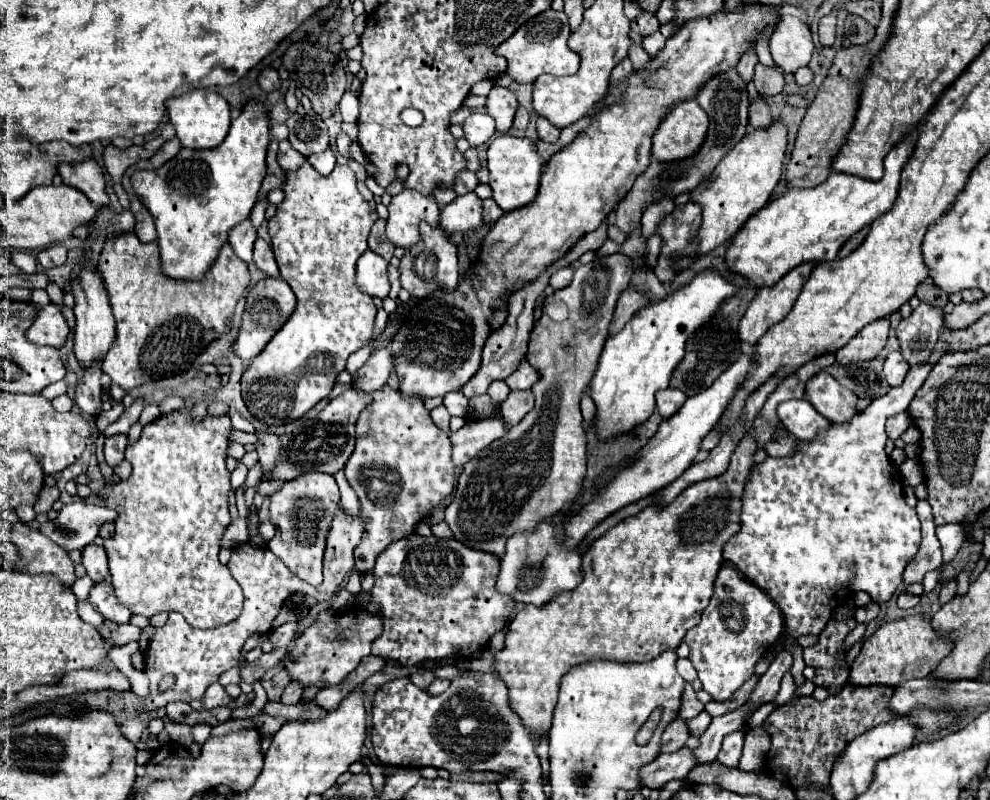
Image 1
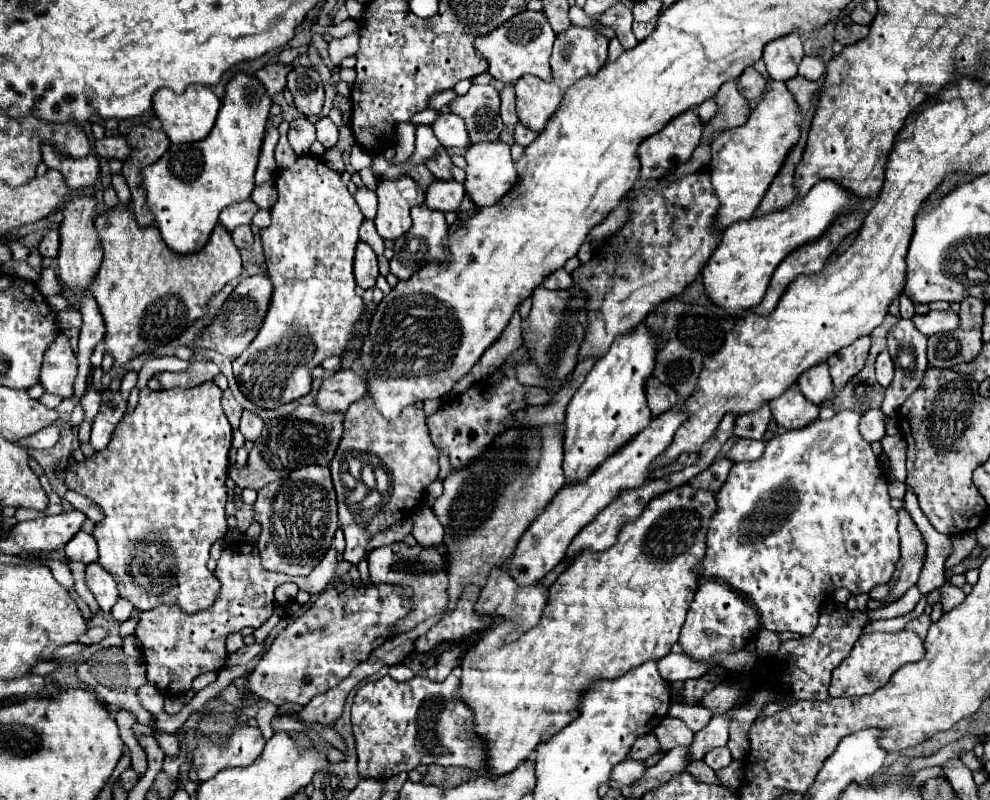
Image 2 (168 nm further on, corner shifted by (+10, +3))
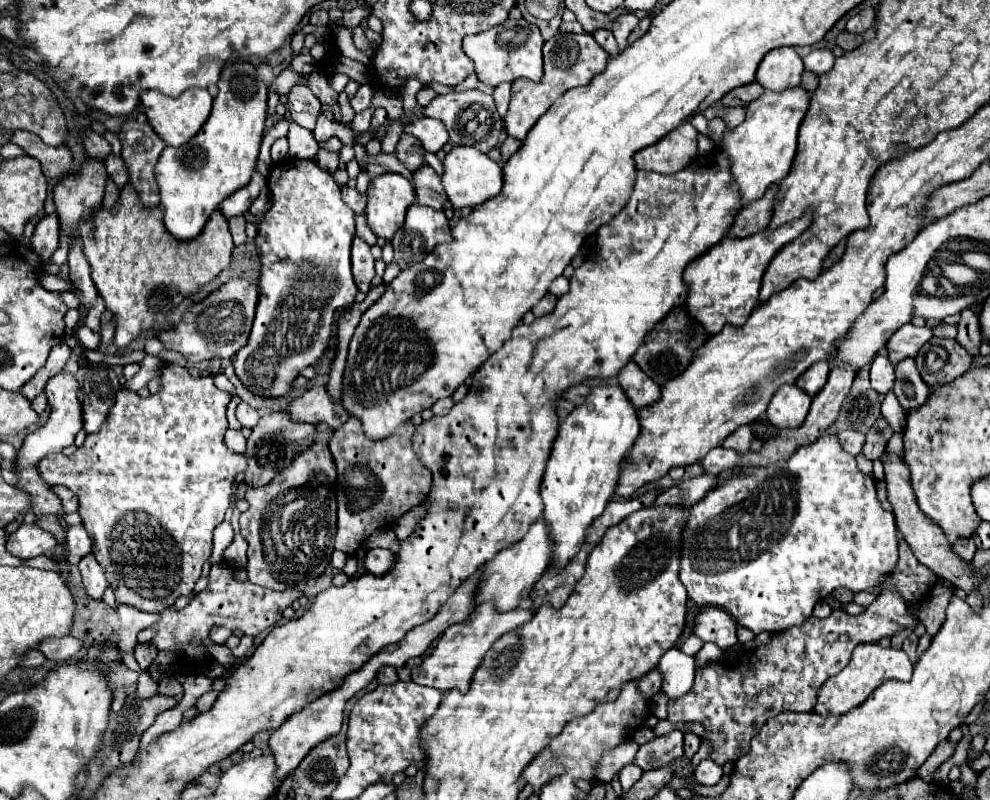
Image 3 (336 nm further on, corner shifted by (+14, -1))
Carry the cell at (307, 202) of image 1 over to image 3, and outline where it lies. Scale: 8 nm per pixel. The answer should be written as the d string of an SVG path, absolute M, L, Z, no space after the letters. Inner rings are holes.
M288 159L286 163L274 165L270 175L268 175L268 187L270 187L270 193L272 193L272 207L264 213L264 217L260 221L260 227L258 227L258 235L256 235L256 247L258 247L258 255L260 255L260 261L262 261L262 275L260 275L260 283L258 283L260 301L258 301L256 319L254 319L248 343L236 353L234 371L236 371L238 379L242 381L242 385L248 391L252 391L254 395L260 395L260 397L282 397L282 395L290 395L294 391L294 381L300 375L300 371L304 367L314 365L322 357L322 353L326 351L328 341L330 341L330 333L332 333L334 313L344 309L344 307L350 307L354 303L358 287L356 287L356 283L352 279L352 269L350 269L350 245L352 245L352 239L354 239L356 231L354 231L354 211L342 201L340 187L332 179L332 175L322 171L316 165L316 161L312 161L312 159Z

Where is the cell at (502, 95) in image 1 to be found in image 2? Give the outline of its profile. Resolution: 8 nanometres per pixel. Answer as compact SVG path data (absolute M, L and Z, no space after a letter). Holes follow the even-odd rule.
M472 85L462 97L456 97L450 111L464 119L470 143L498 141L502 133L500 97L492 85Z

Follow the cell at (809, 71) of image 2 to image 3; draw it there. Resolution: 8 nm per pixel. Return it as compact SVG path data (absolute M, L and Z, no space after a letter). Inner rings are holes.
M812 51L808 57L804 57L804 67L806 71L812 71L814 75L822 75L826 71L830 71L834 65L834 55L832 51Z

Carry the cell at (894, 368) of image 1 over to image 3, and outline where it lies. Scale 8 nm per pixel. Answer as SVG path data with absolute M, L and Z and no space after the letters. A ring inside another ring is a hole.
M880 353L874 357L872 367L870 367L870 383L872 389L876 389L878 393L888 393L894 385L894 365L890 363L888 355Z

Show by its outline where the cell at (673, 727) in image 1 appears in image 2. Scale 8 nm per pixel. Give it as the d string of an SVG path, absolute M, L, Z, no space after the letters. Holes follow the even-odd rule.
M648 733L648 735L636 739L634 749L630 749L630 753L628 753L628 759L644 761L644 759L648 759L654 753L658 753L658 739L656 739L654 733Z

